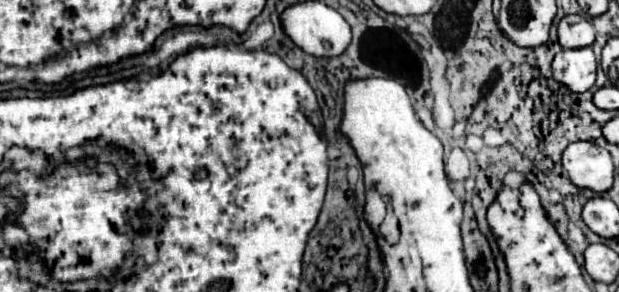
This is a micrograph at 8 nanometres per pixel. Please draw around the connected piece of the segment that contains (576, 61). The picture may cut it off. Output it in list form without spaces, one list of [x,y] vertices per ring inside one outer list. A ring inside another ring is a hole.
[[[589,46],[561,50],[553,60],[553,78],[573,92],[585,92],[595,84],[595,54]]]

